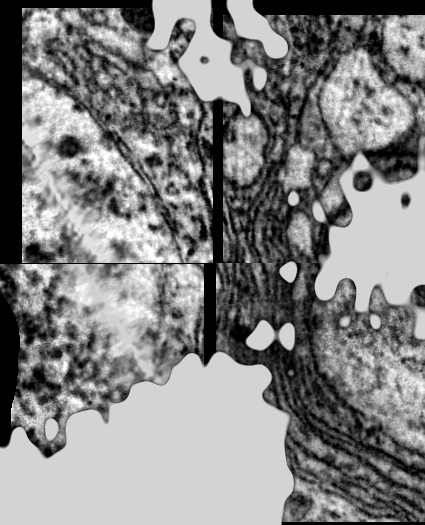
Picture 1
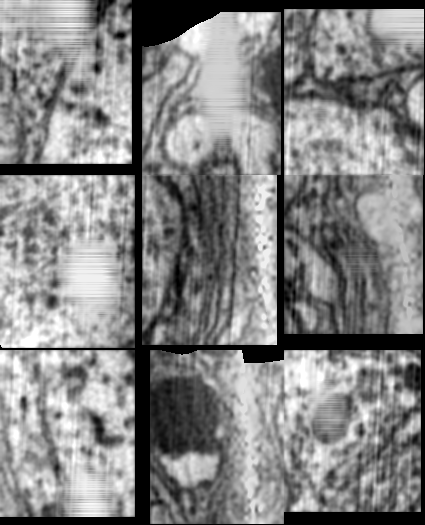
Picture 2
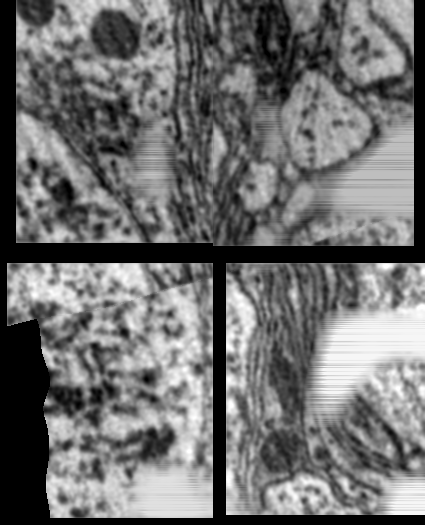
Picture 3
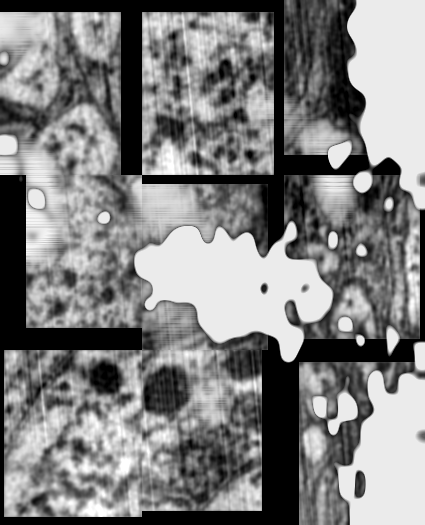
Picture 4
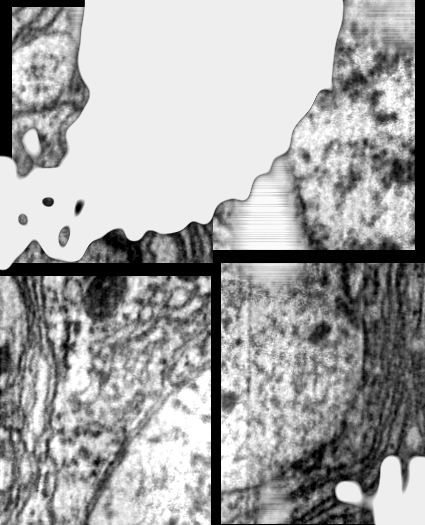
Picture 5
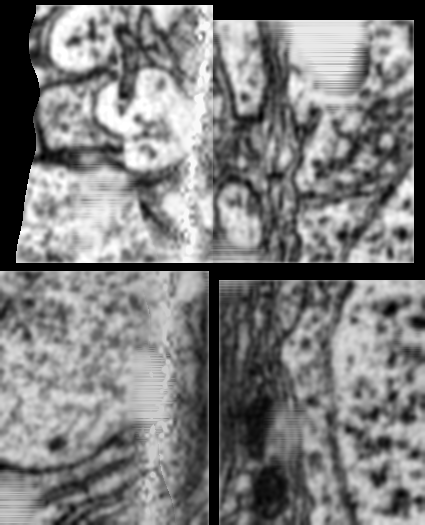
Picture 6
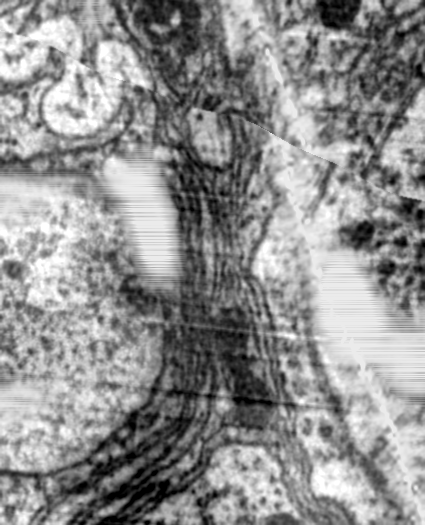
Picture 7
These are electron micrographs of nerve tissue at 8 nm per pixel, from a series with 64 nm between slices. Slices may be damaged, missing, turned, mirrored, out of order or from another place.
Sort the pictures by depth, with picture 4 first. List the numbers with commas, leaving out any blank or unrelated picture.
4, 3, 1, 6, 7, 5, 2

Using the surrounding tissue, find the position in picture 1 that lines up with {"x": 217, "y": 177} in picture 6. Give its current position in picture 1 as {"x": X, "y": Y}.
{"x": 266, "y": 118}

